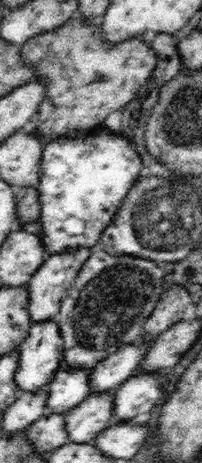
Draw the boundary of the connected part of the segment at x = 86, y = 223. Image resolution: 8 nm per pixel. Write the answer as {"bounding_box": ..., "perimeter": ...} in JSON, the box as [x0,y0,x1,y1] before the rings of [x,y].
{"bounding_box":[36,125,143,256],"perimeter":[[[100,125],[88,133],[70,133],[43,146],[43,175],[36,186],[41,206],[39,220],[42,222],[46,256],[72,252],[80,248],[92,248],[99,244],[105,228],[114,220],[118,207],[143,171],[140,155],[135,145],[122,133],[112,133]]]}

